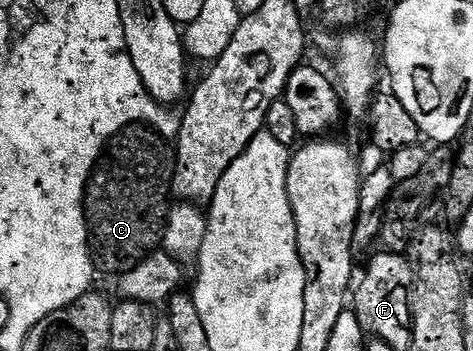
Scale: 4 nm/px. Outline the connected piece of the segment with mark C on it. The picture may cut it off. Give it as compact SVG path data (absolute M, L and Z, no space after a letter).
M144 124L126 125L107 143L107 148L85 187L85 225L89 228L89 248L93 264L105 273L120 275L135 271L152 253L162 248L165 221L173 197L175 149L156 129Z

